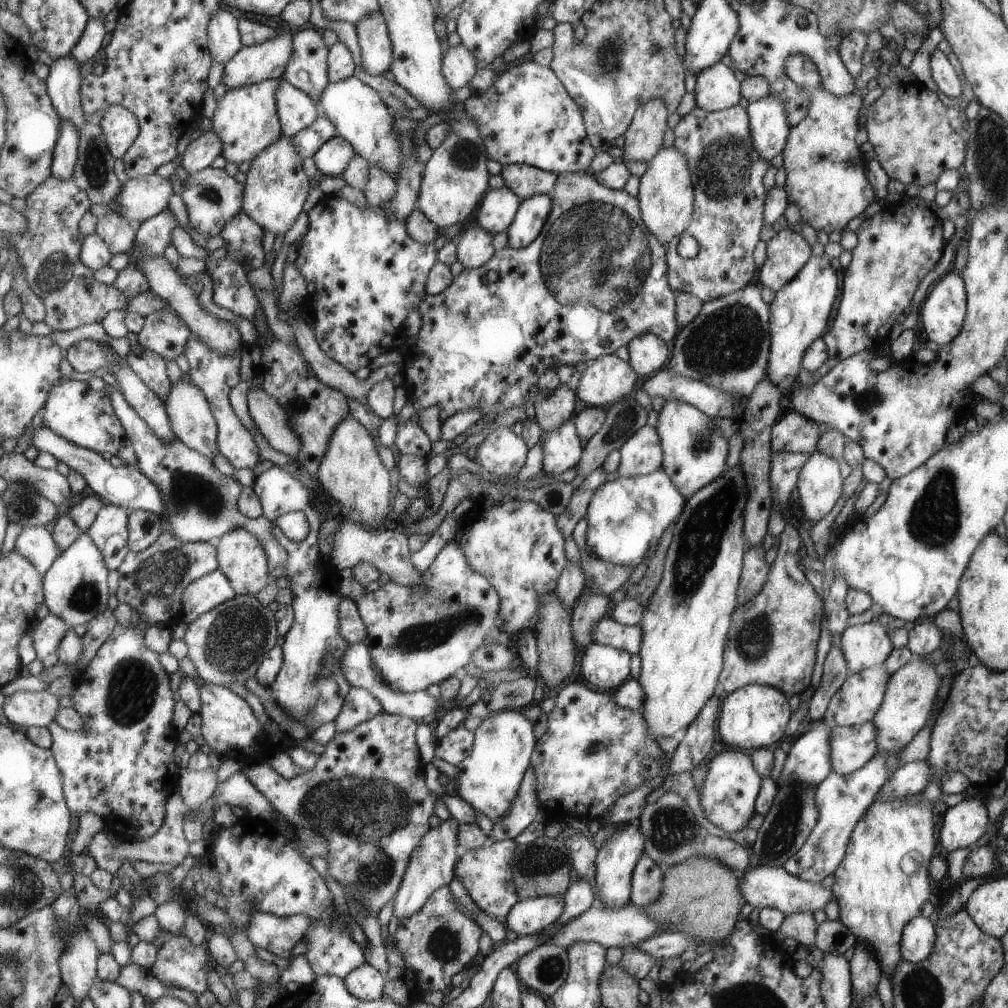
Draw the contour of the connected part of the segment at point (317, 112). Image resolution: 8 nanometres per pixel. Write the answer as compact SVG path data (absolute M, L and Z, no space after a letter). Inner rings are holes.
M283 80L276 97L284 134L288 137L310 127L321 115L321 107L314 98L289 81Z

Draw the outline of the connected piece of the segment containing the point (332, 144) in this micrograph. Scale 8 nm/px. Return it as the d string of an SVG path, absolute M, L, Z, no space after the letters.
M339 134L323 144L313 159L323 174L341 177L350 167L355 154L357 152L350 141Z

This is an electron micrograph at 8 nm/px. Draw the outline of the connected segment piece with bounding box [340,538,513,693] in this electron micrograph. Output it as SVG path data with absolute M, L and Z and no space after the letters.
M455 538L446 542L436 554L427 570L422 572L424 586L421 591L386 580L376 591L367 591L354 577L353 569L340 572L340 592L351 597L367 627L365 643L372 654L375 666L383 680L399 692L424 691L431 684L437 685L453 674L460 674L470 664L470 656L478 646L507 644L513 637L501 632L496 624L499 597L496 590L478 572L471 570Z

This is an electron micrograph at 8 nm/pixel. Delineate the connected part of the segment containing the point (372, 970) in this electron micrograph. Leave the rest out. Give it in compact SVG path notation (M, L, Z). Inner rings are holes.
M368 962L356 968L346 978L350 993L364 1001L380 999L387 984L386 973L382 973Z

